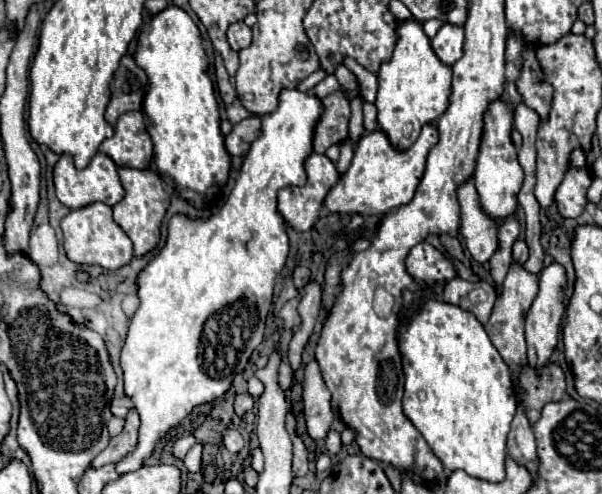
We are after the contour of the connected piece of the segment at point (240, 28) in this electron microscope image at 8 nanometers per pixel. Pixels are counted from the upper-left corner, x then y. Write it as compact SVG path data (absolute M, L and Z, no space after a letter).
M243 21L241 23L233 23L227 31L227 39L233 51L241 51L245 47L249 47L251 43L251 27L247 27Z

